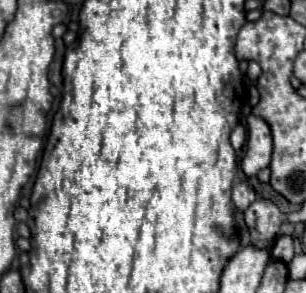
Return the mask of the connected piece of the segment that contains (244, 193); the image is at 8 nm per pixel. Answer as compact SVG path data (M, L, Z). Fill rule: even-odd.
M248 178L234 184L234 188L232 188L232 200L234 200L234 206L238 210L246 210L256 200L256 192L254 192L254 188L252 188L252 184L250 184Z

